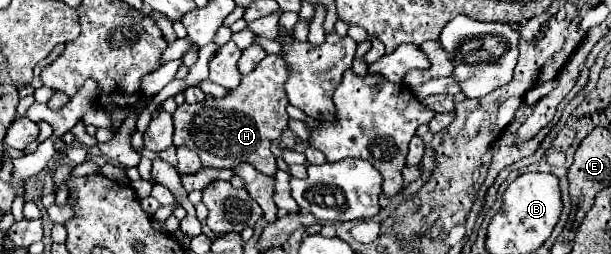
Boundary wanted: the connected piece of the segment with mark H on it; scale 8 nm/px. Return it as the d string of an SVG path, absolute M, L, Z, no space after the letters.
M277 54L265 56L265 60L255 68L255 72L247 74L241 78L241 84L227 94L225 98L205 98L203 102L183 102L177 106L173 112L173 122L175 122L175 134L173 134L173 144L175 146L187 146L191 148L207 168L233 168L239 164L239 160L249 162L255 166L259 172L273 176L277 172L275 156L271 152L271 144L279 142L281 132L287 128L289 114L287 114L287 94L283 90L283 82L287 80L287 64L283 64L283 58Z

